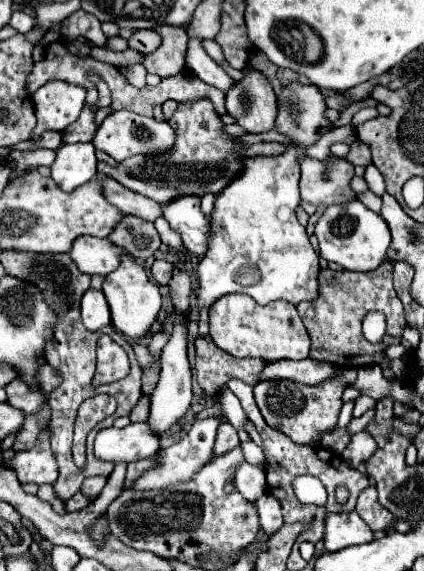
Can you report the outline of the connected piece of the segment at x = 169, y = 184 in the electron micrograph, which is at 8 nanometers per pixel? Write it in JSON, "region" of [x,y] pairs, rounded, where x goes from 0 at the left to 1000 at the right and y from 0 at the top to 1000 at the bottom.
{"region":[[[493,173],[422,180],[413,201],[399,208],[399,219],[413,226],[417,236],[408,264],[389,264],[389,271],[314,271],[276,292],[233,285],[233,303],[271,313],[304,335],[389,359],[403,345],[417,342],[517,342],[526,327],[535,327],[550,310],[573,299],[573,250],[526,229],[526,215]]]}

